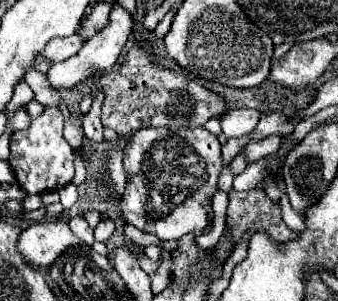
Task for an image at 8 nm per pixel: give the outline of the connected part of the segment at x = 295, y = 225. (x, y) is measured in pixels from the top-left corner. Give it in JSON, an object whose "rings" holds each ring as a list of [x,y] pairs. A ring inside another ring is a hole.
{"rings":[[[282,195],[278,203],[280,203],[280,209],[282,209],[282,217],[284,217],[284,223],[286,223],[290,229],[294,229],[296,233],[304,231],[304,229],[306,229],[306,223],[304,223],[304,219],[302,219],[298,213],[294,213],[294,211],[290,209],[288,197],[286,197],[286,195]]]}

